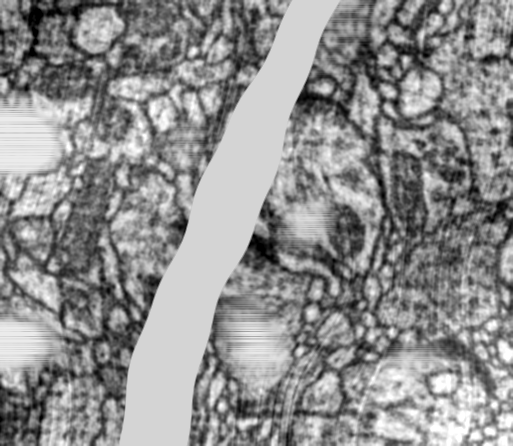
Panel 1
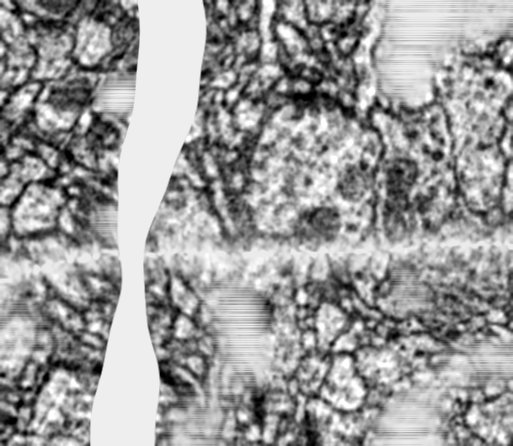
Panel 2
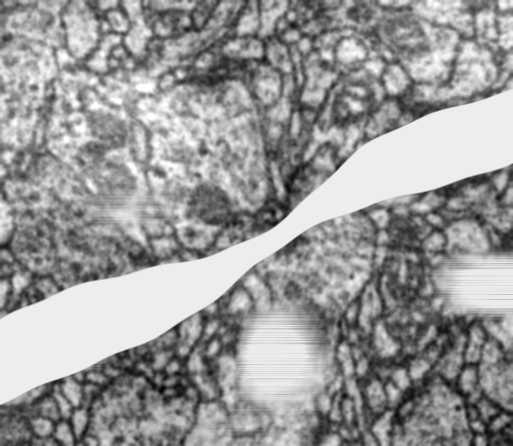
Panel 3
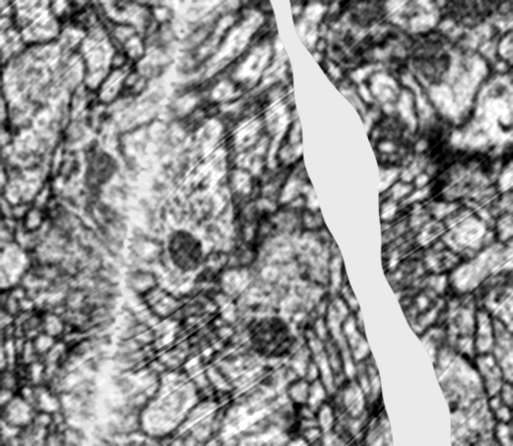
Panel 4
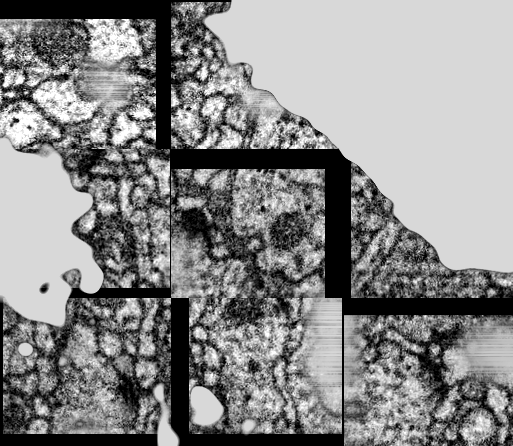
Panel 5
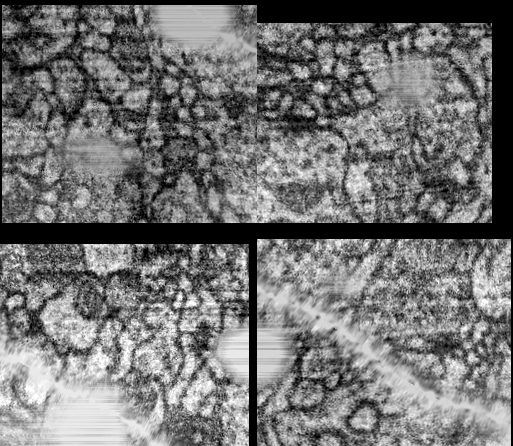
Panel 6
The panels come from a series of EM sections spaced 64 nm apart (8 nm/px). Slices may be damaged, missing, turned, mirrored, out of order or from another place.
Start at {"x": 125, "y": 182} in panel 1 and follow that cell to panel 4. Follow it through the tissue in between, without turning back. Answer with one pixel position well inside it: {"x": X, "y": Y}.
{"x": 387, "y": 210}

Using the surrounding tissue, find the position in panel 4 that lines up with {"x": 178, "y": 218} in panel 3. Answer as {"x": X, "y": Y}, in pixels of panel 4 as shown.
{"x": 158, "y": 269}

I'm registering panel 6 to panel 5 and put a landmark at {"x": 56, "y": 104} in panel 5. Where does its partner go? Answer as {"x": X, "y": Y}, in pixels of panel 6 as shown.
{"x": 61, "y": 332}

